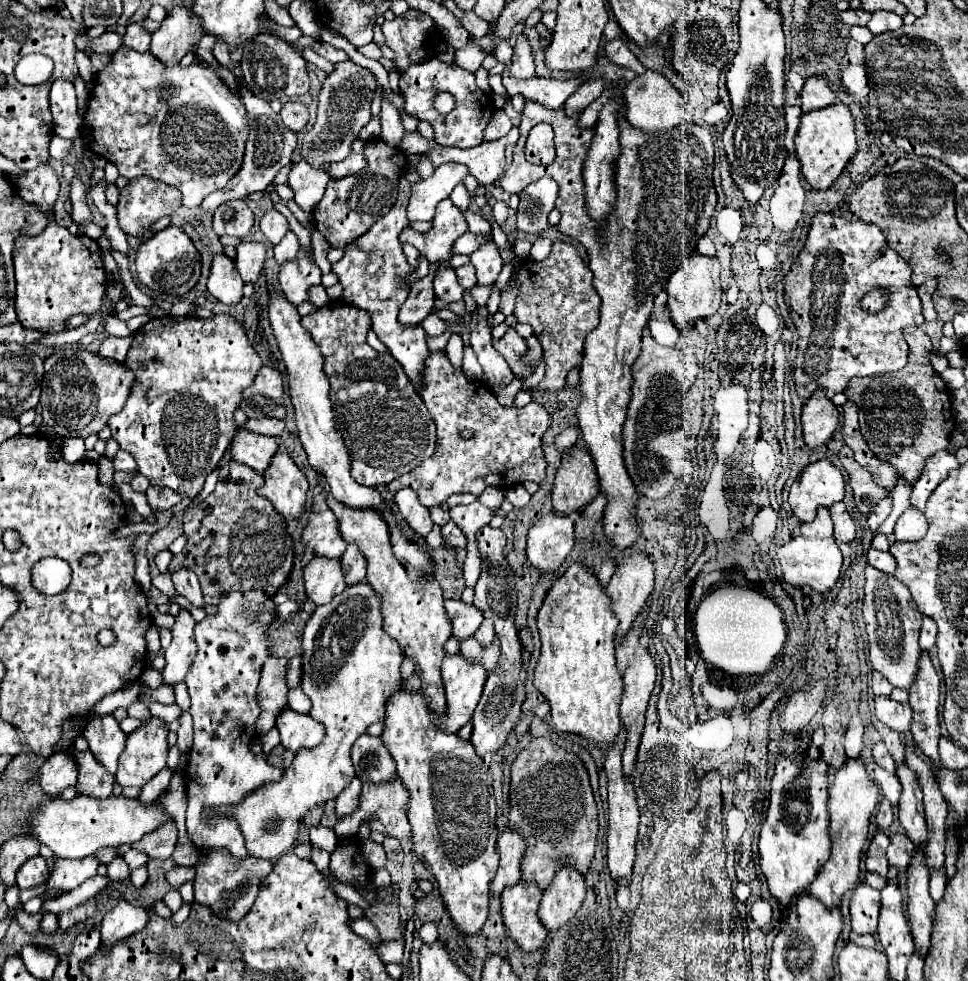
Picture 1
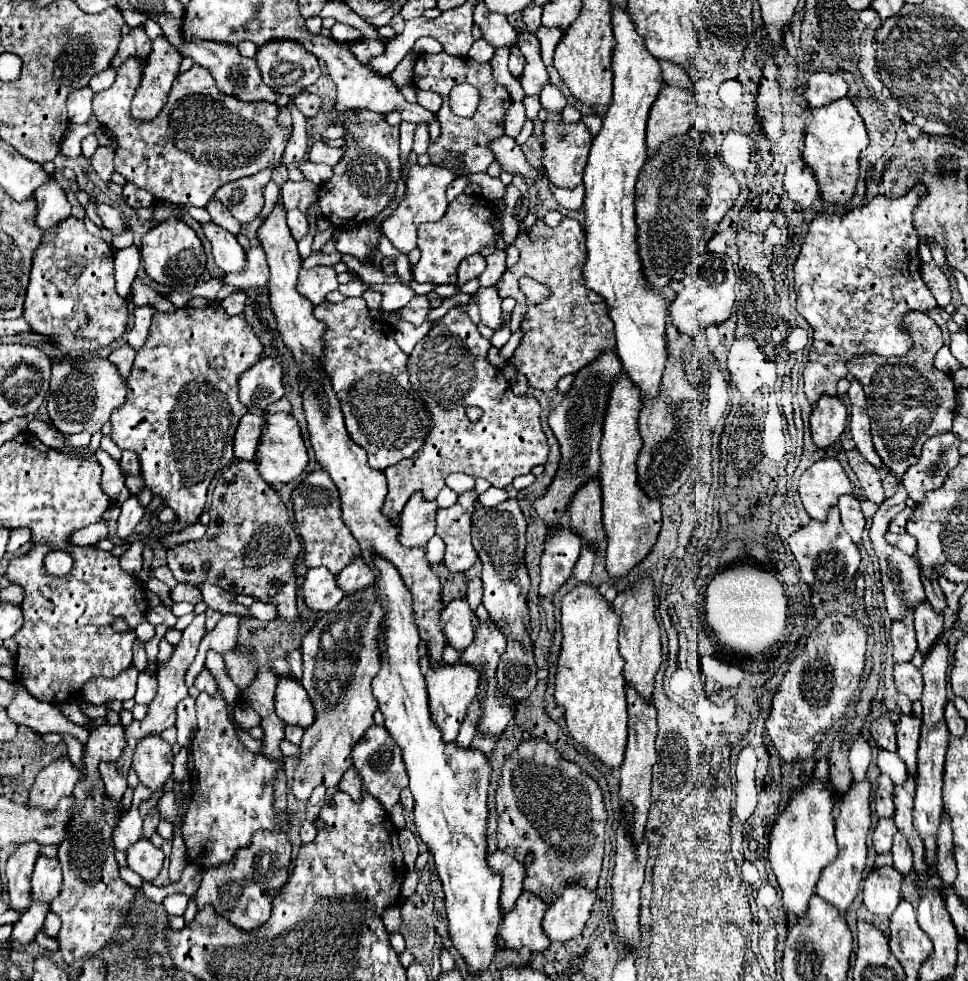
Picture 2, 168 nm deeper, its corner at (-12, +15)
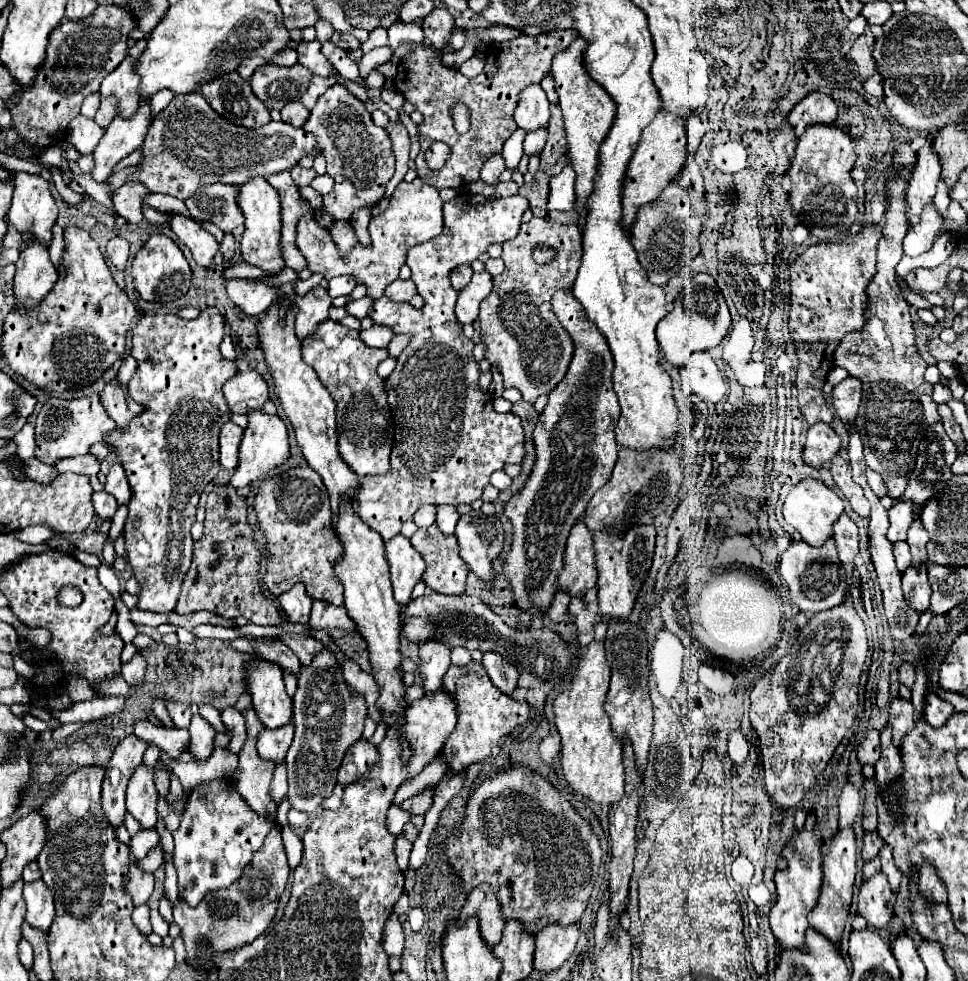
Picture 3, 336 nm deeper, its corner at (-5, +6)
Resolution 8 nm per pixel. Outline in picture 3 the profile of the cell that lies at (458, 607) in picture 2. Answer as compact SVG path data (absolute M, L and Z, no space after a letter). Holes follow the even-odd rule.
M420 642L420 678L426 692L436 692L442 688L442 678L450 666L450 650L440 646L440 642Z

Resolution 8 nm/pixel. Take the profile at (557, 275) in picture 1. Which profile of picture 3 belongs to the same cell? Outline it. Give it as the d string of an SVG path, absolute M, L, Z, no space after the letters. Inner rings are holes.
M532 218L528 224L522 224L520 234L514 240L502 244L502 260L506 264L500 276L494 276L494 288L480 304L480 328L482 328L482 342L486 342L486 358L492 364L500 366L504 376L504 388L518 388L522 392L522 400L534 402L540 394L550 394L550 390L566 376L568 366L574 354L574 342L566 328L552 312L552 294L556 290L570 290L580 266L582 256L582 232L578 226L564 226L556 222L548 222L544 218ZM536 246L546 246L554 250L554 258L546 264L536 264L532 252Z

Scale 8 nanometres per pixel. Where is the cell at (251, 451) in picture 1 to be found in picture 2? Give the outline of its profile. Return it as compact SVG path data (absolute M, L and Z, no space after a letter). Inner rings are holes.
M245 413L241 417L235 433L235 443L233 443L235 459L245 459L245 461L255 459L255 449L259 445L261 429L263 429L263 417L251 413Z

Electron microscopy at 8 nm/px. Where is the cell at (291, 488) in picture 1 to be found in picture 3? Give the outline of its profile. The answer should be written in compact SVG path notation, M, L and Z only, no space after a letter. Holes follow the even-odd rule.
M252 410L248 412L248 428L244 430L244 438L240 444L240 464L230 480L234 488L250 486L256 480L266 478L270 472L278 470L290 460L290 444L288 444L288 430L280 416L268 416L264 412Z

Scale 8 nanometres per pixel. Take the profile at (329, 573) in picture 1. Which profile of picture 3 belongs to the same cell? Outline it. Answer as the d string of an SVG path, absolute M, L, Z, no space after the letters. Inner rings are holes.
M298 582L288 592L284 592L278 600L290 622L302 622L302 624L308 622L312 610L312 598L308 598L302 582Z

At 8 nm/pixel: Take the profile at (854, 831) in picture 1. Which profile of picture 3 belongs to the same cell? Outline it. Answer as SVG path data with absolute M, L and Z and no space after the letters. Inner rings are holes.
M852 826L838 830L830 840L830 848L826 850L826 856L822 862L822 872L824 872L824 878L820 888L820 902L808 914L808 922L814 930L824 934L832 942L840 942L842 930L846 926L848 910L852 904L852 890L854 890L854 878L856 878L856 834Z

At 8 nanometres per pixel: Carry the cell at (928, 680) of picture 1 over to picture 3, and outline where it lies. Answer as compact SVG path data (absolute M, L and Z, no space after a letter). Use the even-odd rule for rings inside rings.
M922 566L920 570L916 568L908 568L902 574L902 590L904 590L904 598L910 606L914 606L914 610L918 614L926 612L930 608L930 586L928 586L928 576L926 576L926 568Z

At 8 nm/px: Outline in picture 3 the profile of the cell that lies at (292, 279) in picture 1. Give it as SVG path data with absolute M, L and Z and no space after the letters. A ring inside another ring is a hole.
M316 286L308 294L292 296L292 304L296 306L296 336L302 340L316 330L316 326L328 318L328 308L332 298L326 288Z

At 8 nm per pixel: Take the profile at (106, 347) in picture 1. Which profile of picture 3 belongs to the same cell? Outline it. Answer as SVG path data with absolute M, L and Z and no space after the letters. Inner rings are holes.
M112 378L104 392L102 392L102 404L106 408L106 412L114 418L116 426L126 426L136 414L140 414L140 404L136 404L134 400L128 400L128 390L120 388L118 378Z

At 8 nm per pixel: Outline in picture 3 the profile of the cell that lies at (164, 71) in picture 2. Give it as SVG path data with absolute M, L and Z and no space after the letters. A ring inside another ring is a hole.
M150 100L140 102L140 110L132 114L132 118L120 118L120 114L106 128L100 144L94 150L96 166L92 170L92 178L96 182L106 180L112 174L112 166L120 162L124 156L138 150L146 138L146 132L152 124Z

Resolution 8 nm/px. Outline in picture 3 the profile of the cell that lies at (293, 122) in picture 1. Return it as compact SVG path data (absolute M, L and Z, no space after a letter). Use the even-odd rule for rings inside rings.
M290 102L282 108L282 120L292 124L292 126L304 126L304 122L308 120L310 110L306 110L300 102Z

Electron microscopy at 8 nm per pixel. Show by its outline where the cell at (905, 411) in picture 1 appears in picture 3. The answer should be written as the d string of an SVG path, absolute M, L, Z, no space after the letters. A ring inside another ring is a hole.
M910 144L898 146L894 152L894 164L886 178L886 224L878 242L878 272L868 286L866 324L864 330L844 336L844 340L834 352L834 364L848 370L850 376L862 382L862 402L856 418L856 430L864 444L864 458L868 468L876 470L884 478L888 494L892 498L900 498L906 488L908 474L914 468L912 448L920 444L930 424L942 420L938 414L938 404L932 400L932 384L924 380L924 370L928 364L916 348L910 306L896 284L894 272L896 264L902 258L902 238L910 228L904 218L908 210L904 202L904 190L908 186L914 164L916 154L912 152Z

